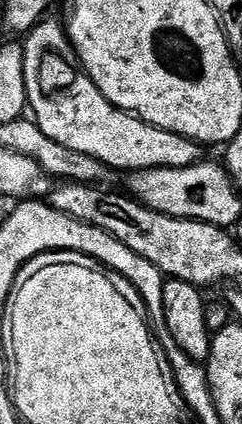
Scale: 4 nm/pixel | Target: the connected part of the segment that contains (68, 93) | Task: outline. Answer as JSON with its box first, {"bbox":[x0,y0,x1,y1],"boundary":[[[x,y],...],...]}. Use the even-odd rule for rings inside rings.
{"bbox":[22,20,202,171],"boundary":[[[52,20],[41,21],[22,41],[28,105],[42,135],[50,135],[54,143],[62,143],[62,147],[70,147],[70,151],[82,151],[82,155],[98,159],[112,171],[190,167],[201,160],[202,149],[197,142],[147,125],[136,114],[110,104],[81,68],[67,28]]]}

